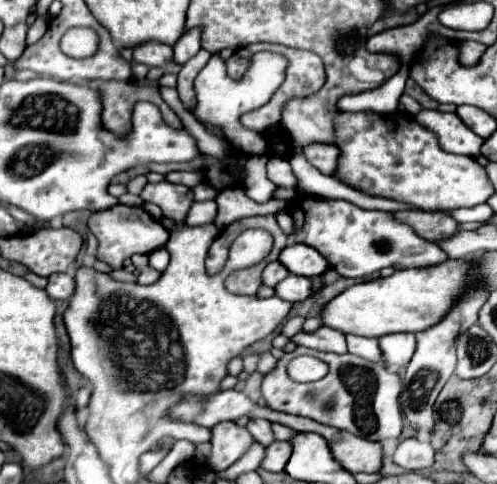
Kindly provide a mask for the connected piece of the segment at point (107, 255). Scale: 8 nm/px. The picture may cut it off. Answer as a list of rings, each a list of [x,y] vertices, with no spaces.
[[[117,204],[101,212],[93,212],[89,218],[89,230],[99,240],[97,258],[111,264],[113,268],[123,268],[123,260],[131,258],[133,254],[149,254],[157,248],[163,248],[169,236],[161,222],[151,218],[143,208],[129,208],[123,204]]]

